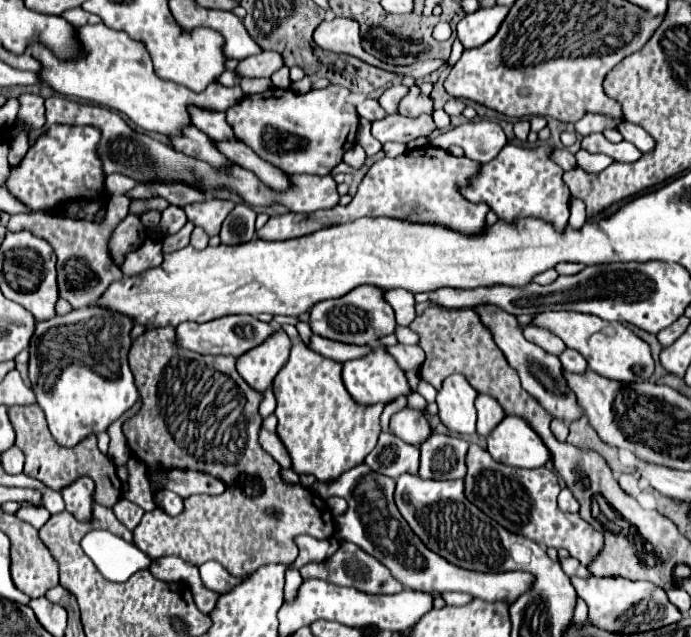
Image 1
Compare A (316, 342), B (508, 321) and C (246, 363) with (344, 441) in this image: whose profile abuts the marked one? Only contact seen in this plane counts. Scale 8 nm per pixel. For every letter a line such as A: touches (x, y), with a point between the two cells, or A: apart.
A: touches (322, 355)
B: apart
C: touches (283, 366)

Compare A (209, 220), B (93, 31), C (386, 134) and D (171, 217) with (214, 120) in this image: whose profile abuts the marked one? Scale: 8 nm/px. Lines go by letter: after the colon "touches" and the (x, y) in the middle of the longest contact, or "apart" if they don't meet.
A: apart
B: touches (201, 107)
C: apart
D: apart

